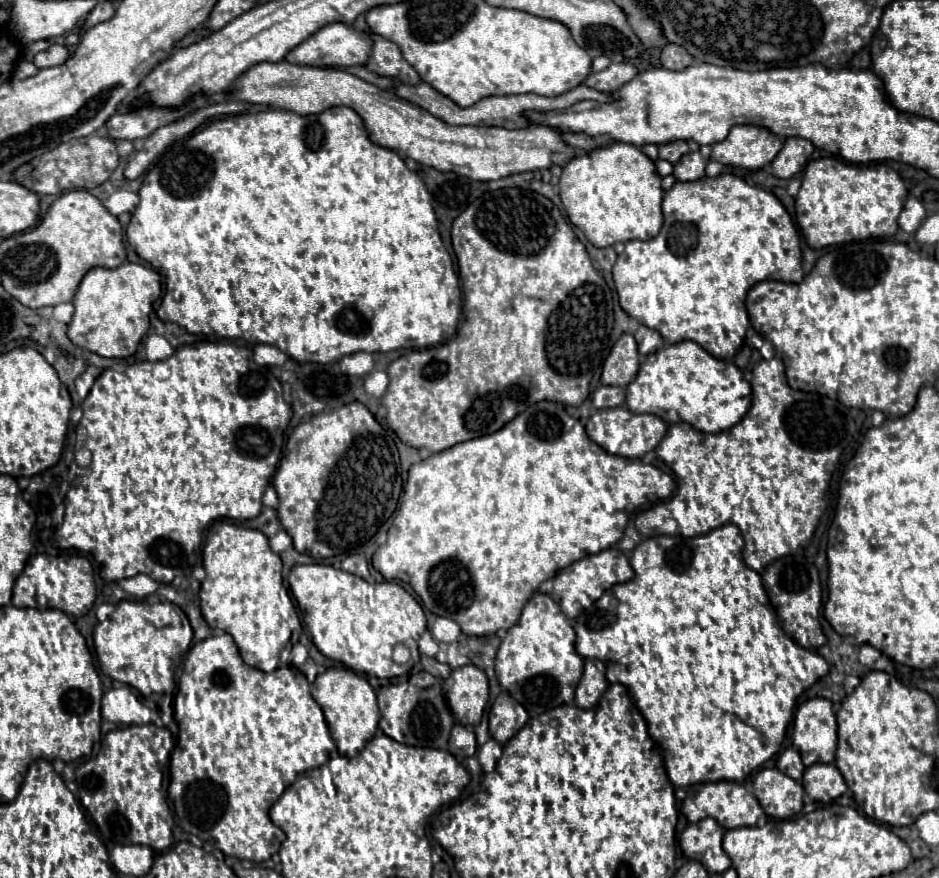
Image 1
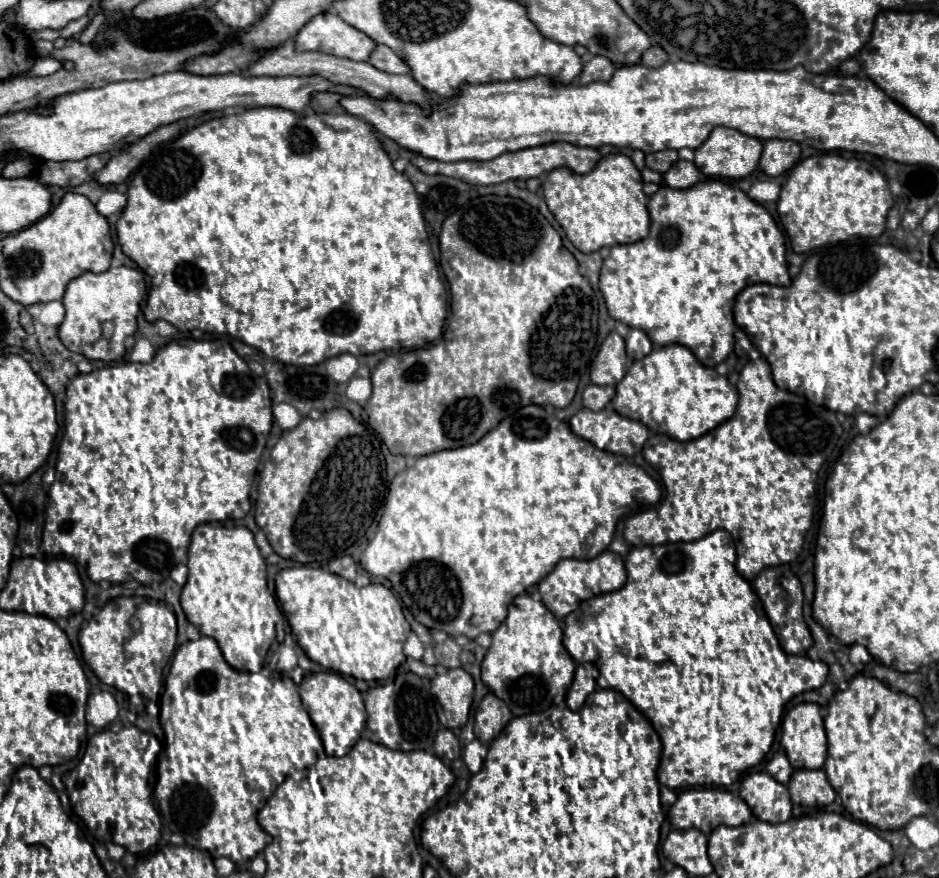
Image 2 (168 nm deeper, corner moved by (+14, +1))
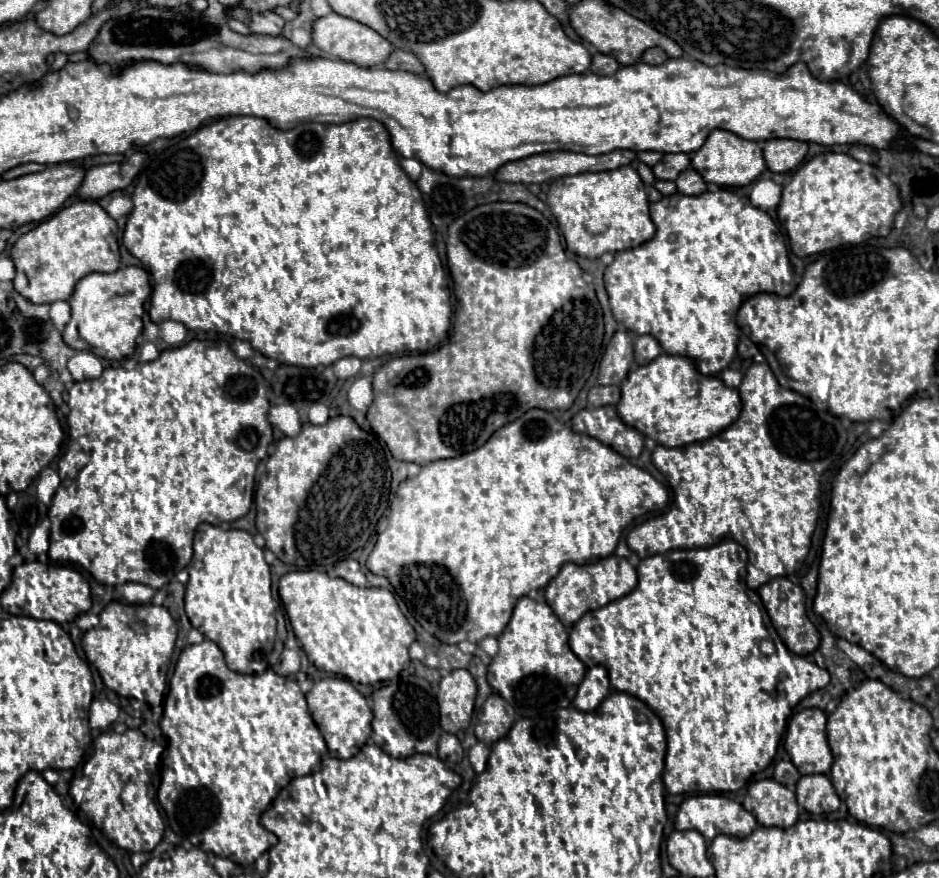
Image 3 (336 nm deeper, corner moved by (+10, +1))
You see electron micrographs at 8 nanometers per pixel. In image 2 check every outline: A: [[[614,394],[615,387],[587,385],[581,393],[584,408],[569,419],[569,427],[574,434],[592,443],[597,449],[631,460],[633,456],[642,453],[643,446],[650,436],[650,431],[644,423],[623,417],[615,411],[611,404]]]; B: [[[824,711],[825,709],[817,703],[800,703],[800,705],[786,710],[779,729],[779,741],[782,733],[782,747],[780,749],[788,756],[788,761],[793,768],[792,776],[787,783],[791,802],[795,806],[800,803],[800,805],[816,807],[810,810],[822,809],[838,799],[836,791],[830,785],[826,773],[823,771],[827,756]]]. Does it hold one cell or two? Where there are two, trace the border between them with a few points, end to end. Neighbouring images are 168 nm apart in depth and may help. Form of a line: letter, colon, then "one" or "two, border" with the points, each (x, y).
A: two, border (610, 404), (606, 404), (600, 410), (584, 408)
B: two, border (822, 768), (797, 768), (793, 770)

